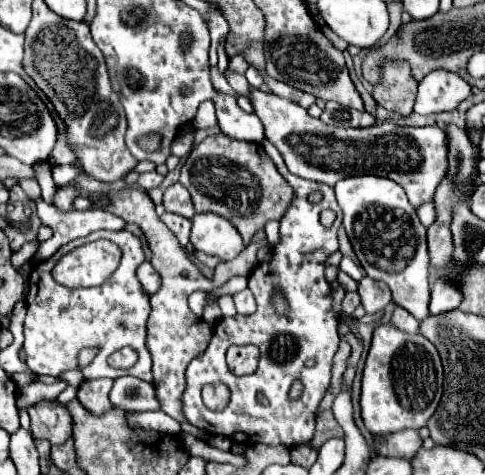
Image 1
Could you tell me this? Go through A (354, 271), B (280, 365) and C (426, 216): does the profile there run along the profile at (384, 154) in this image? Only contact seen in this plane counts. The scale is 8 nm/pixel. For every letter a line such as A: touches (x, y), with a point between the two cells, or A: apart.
A: apart
B: touches (290, 170)
C: touches (423, 202)

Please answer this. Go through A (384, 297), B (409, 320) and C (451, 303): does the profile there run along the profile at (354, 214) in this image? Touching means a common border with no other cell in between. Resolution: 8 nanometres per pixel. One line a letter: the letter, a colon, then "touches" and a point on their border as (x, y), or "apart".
A: touches (382, 281)
B: touches (408, 311)
C: touches (429, 298)

